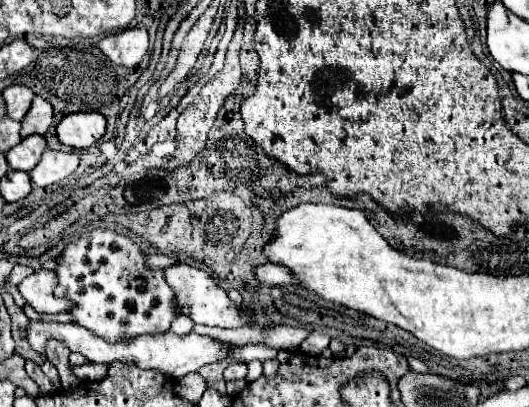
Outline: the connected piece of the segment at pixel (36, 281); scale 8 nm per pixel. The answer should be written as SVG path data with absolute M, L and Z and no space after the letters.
M38 270L18 284L18 292L38 314L58 314L72 308L68 298L54 298L56 276L52 270Z

